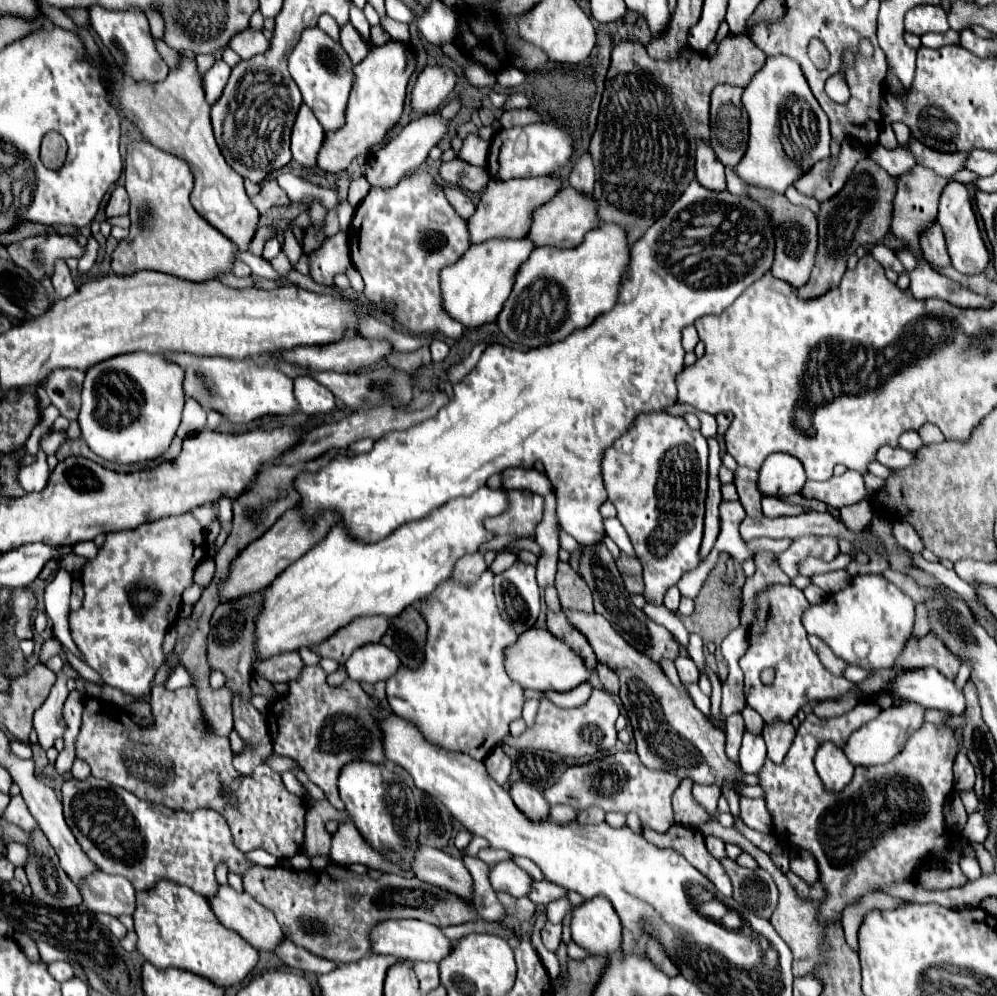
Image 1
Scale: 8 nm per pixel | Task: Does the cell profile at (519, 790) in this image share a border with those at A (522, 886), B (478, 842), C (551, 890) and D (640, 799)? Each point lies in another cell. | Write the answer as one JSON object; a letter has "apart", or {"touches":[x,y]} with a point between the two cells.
{"A":"apart","B":"apart","C":"apart","D":{"touches":[545,799]}}

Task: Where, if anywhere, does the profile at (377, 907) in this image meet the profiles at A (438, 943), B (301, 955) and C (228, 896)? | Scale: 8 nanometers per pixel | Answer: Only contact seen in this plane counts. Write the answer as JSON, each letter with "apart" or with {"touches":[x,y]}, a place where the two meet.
{"A":{"touches":[398,918]},"B":{"touches":[311,951]},"C":{"touches":[269,909]}}

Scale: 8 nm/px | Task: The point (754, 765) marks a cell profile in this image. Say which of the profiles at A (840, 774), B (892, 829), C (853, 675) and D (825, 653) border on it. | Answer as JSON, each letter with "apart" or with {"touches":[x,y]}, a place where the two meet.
{"A":"apart","B":{"touches":[761,766]},"C":"apart","D":"apart"}

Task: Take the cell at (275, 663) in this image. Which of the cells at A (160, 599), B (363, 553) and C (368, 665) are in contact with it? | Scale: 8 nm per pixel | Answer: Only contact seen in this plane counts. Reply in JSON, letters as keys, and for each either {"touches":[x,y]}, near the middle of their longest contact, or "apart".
{"A":"apart","B":{"touches":[276,655]},"C":"apart"}

